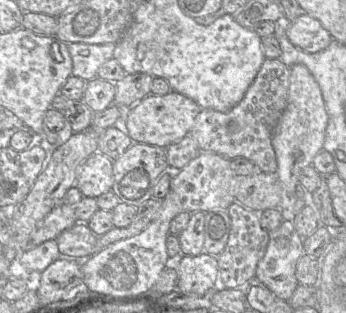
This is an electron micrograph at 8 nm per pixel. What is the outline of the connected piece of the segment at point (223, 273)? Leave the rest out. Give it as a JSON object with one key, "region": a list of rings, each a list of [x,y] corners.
{"region":[[[232,203],[227,212],[231,221],[228,242],[217,256],[218,284],[213,290],[235,289],[255,278],[259,261],[264,257],[269,243],[269,233],[260,225],[260,213],[240,203]]]}

